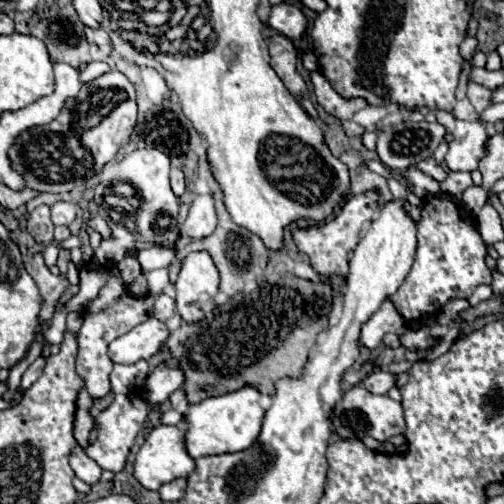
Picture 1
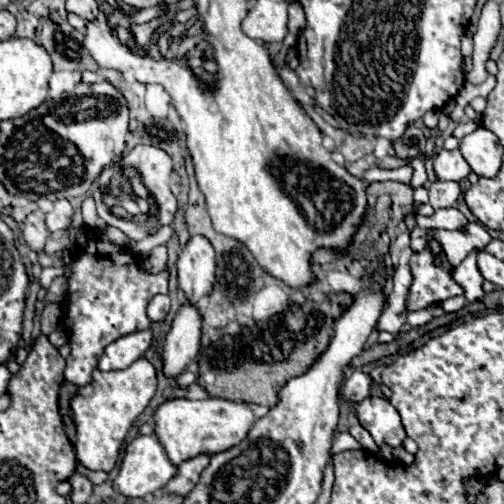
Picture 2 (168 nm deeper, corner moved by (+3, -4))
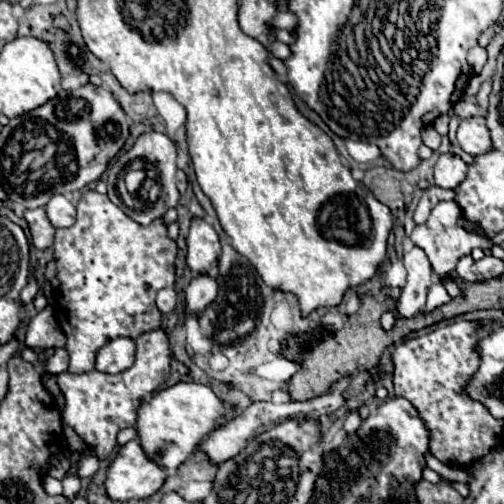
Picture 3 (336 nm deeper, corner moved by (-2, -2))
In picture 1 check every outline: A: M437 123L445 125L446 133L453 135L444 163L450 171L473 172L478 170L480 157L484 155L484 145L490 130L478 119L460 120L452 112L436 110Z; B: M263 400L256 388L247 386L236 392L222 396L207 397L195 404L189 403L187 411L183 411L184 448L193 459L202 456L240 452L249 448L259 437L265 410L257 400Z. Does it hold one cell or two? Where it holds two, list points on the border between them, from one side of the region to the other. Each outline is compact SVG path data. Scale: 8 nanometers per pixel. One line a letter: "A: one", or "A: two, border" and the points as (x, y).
A: one
B: one

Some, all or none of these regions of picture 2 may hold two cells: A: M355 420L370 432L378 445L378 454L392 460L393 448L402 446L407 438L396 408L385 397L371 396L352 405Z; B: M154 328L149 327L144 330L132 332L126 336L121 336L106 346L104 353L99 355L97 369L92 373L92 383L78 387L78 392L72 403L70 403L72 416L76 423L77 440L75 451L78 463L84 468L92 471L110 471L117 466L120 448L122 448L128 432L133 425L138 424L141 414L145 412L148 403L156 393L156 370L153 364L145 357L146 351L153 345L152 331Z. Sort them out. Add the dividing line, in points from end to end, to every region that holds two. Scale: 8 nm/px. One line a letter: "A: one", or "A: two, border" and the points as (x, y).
A: one
B: two, border (144, 357), (139, 357), (123, 369), (109, 369), (107, 371), (97, 369)

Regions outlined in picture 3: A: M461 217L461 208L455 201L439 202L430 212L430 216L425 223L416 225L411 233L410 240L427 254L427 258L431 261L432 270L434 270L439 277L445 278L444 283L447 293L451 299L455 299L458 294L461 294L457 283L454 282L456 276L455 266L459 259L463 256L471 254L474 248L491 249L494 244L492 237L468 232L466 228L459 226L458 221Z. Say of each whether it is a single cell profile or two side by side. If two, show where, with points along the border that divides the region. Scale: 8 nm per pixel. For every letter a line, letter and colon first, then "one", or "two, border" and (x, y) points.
A: one

